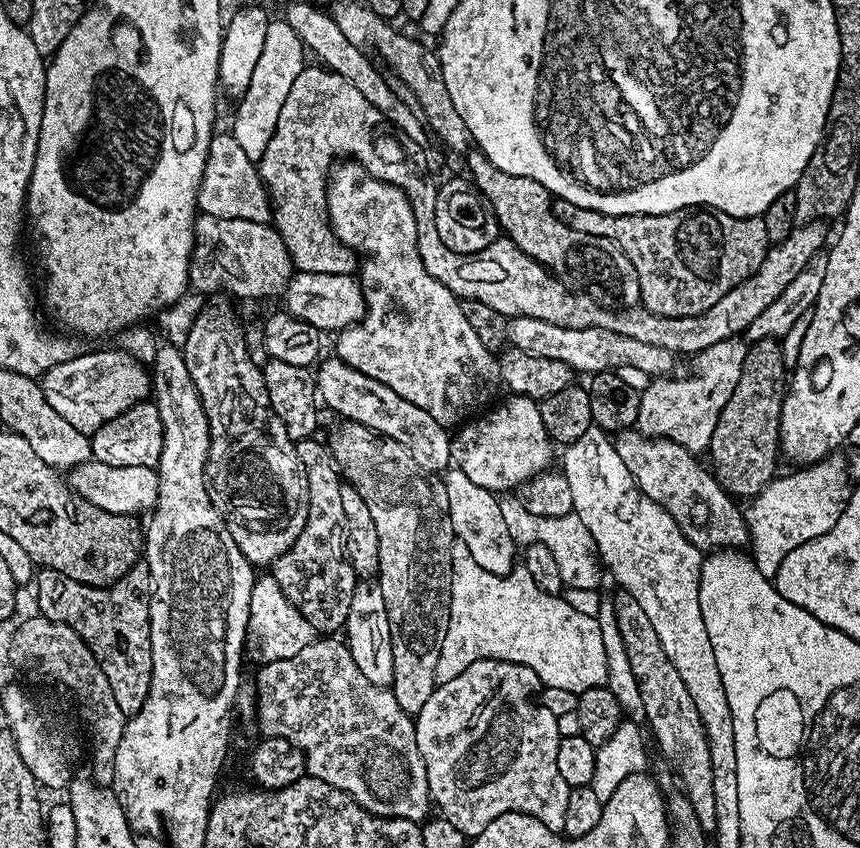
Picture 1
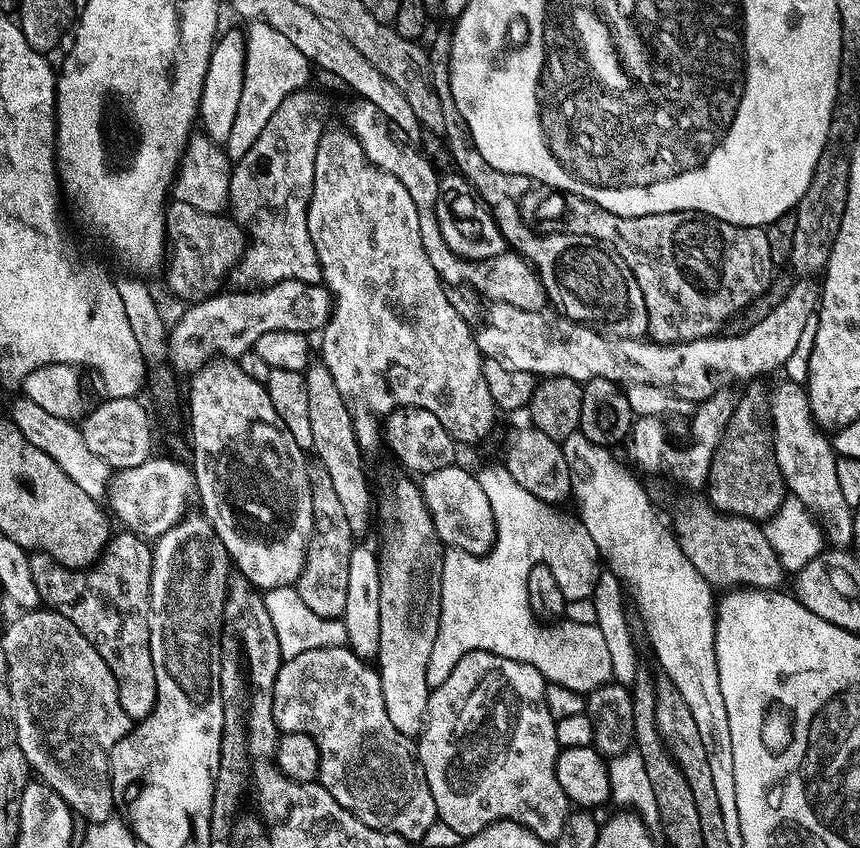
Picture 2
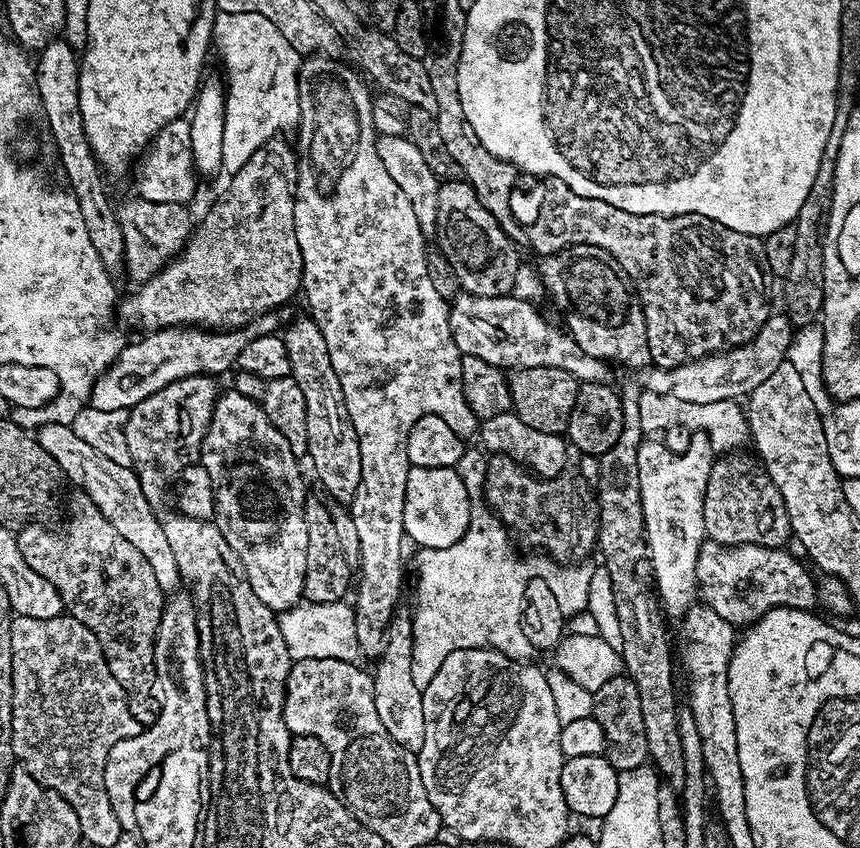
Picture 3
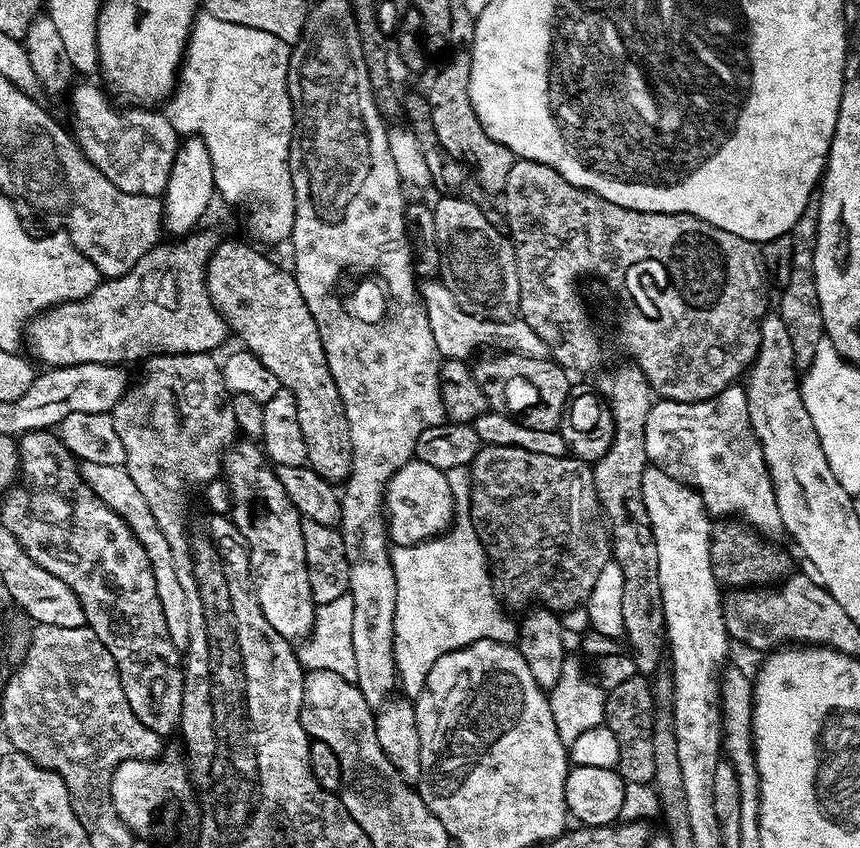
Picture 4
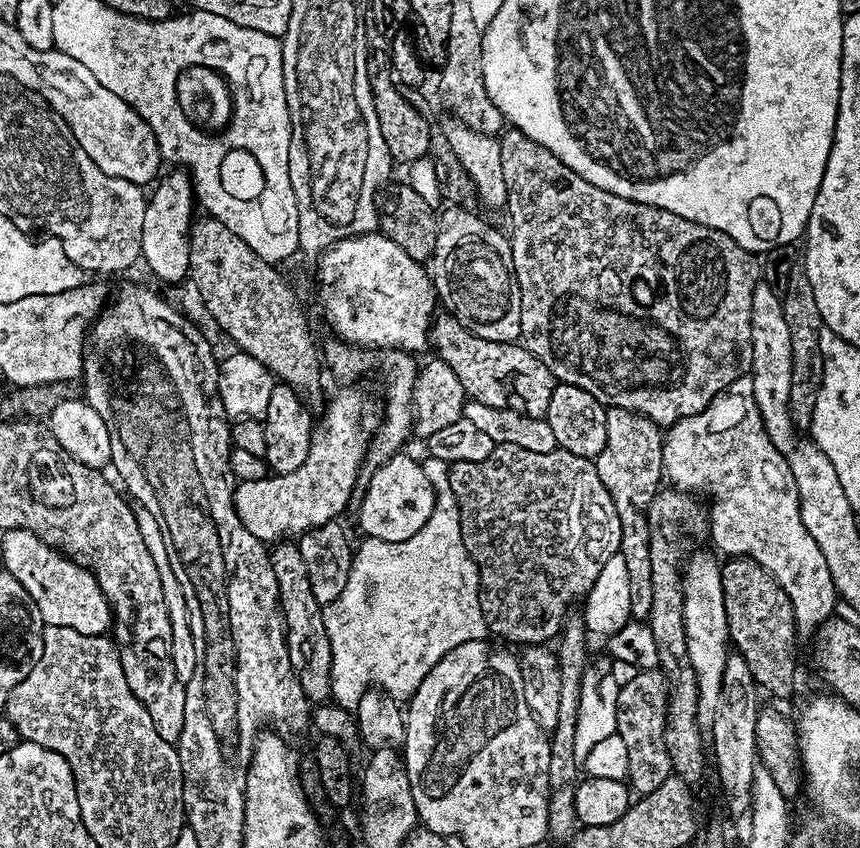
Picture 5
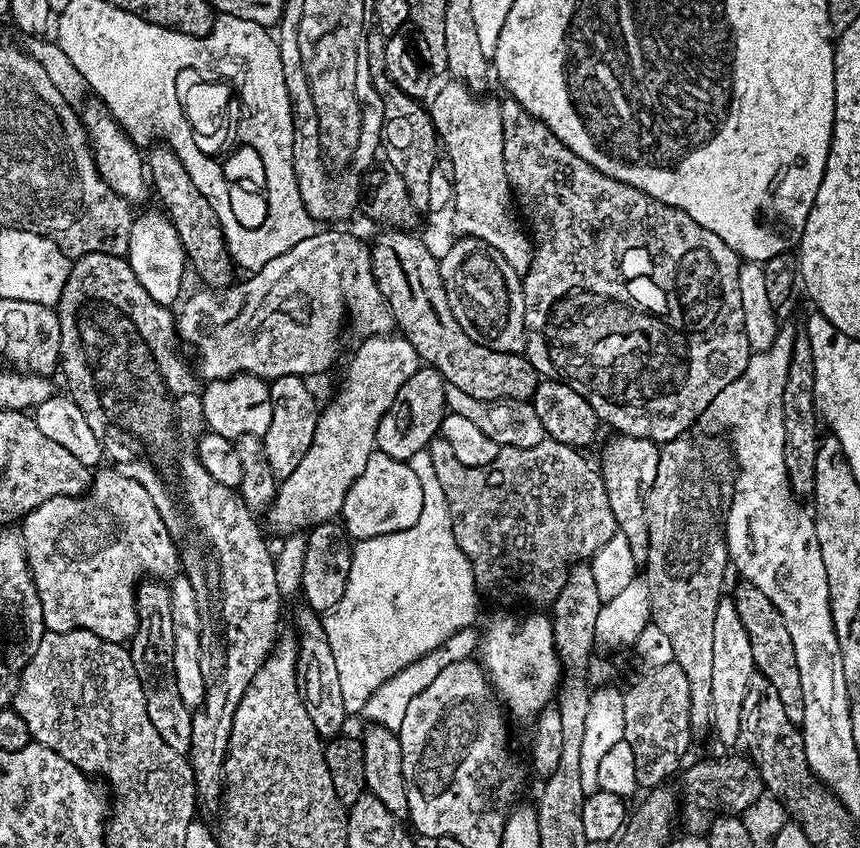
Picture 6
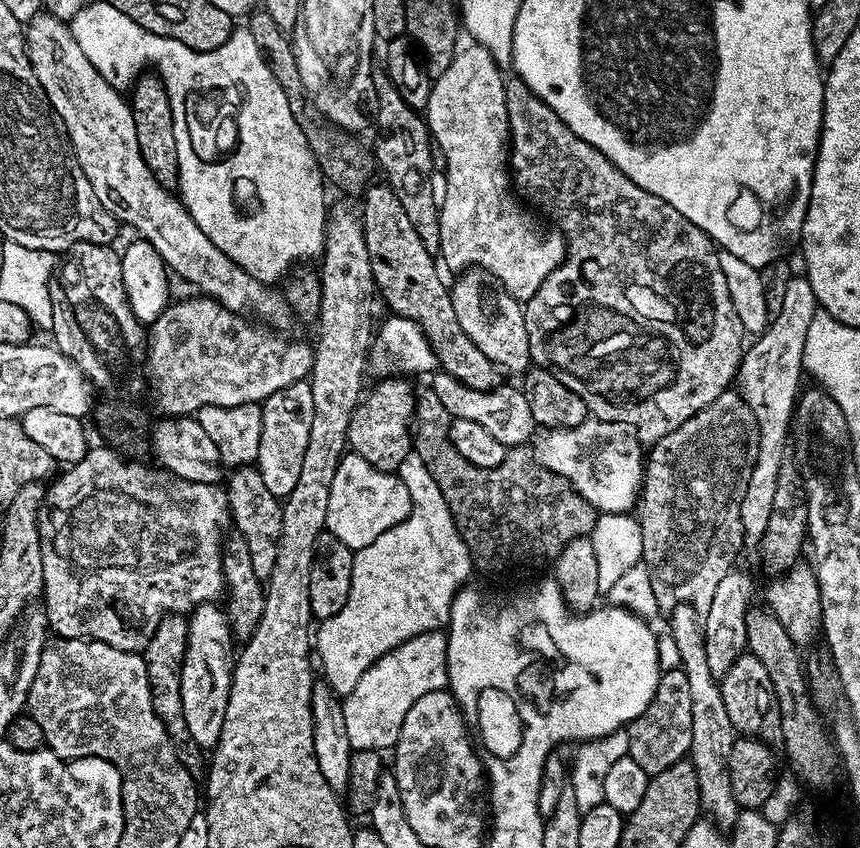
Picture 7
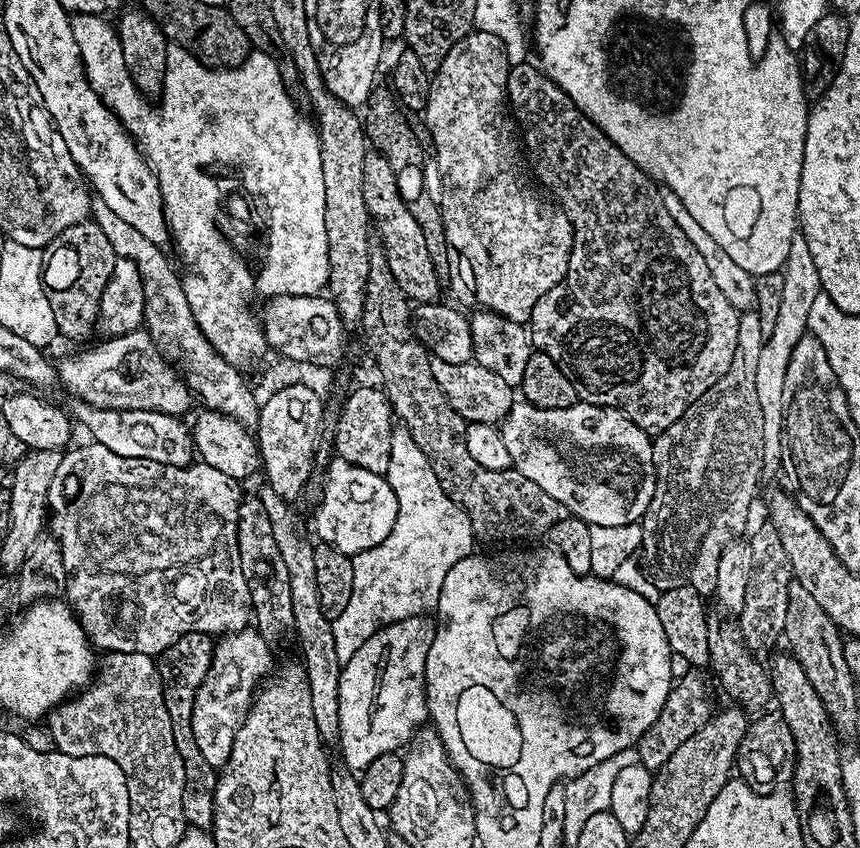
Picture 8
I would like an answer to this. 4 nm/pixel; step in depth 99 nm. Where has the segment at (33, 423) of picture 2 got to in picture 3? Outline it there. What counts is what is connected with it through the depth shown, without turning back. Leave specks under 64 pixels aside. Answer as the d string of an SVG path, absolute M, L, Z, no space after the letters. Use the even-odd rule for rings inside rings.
M67 423L42 425L38 439L50 458L54 458L57 469L67 479L69 476L76 483L75 487L87 494L98 510L102 510L106 522L110 522L110 526L114 526L114 530L118 530L118 534L122 534L122 538L126 538L126 542L133 544L142 553L142 558L150 562L150 570L154 570L154 578L158 578L160 589L165 594L175 593L176 583L180 584L182 580L178 562L163 533L156 508L142 492L139 479L131 467L102 458L102 454L98 454L94 446L86 446L86 442L82 442L82 438L78 438Z

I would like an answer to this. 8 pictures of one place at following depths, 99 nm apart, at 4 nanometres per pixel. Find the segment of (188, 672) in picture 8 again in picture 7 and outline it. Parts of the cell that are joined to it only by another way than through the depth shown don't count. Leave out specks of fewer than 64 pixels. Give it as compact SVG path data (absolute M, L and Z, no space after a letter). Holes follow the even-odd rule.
M169 614L160 621L154 638L142 655L148 664L148 679L152 681L152 701L154 702L154 714L166 726L168 739L171 740L178 762L186 766L186 770L193 774L203 773L206 768L205 753L190 738L190 730L186 726L186 718L182 714L182 694L180 693L180 662L186 654L188 645L188 622L183 615Z

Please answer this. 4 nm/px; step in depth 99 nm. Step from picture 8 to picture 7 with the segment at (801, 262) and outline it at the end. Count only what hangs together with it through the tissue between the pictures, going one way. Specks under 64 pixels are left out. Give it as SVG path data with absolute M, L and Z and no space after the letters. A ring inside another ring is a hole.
M794 274L786 284L782 310L778 317L769 320L768 327L747 345L740 361L738 373L738 391L750 406L758 422L760 441L758 458L750 474L750 486L742 498L742 526L745 537L756 542L763 537L770 519L771 506L774 503L775 479L778 466L786 459L784 443L790 440L790 425L794 419L794 405L801 391L800 376L804 366L804 347L806 330L810 330L810 318L818 310L814 290L810 290L807 275Z

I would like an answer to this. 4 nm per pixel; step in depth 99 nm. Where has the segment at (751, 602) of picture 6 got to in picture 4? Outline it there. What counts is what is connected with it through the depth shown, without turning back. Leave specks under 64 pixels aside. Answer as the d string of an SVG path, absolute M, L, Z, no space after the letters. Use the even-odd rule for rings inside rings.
M720 522L712 529L712 545L710 558L712 559L712 573L716 583L728 590L752 590L757 586L772 586L781 578L789 575L788 556L775 548L775 543L757 534L743 522Z

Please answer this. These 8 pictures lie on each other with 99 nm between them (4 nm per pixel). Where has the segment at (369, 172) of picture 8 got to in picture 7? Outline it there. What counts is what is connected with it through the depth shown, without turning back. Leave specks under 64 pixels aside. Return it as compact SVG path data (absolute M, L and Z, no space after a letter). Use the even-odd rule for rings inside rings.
M387 182L369 183L362 199L364 199L362 223L366 238L366 250L370 250L370 266L374 270L376 286L382 300L384 296L385 302L392 307L389 309L395 315L405 316L420 325L434 350L437 365L443 371L449 372L451 376L458 378L458 382L462 382L474 390L489 392L491 388L497 387L501 383L501 373L498 371L497 365L488 360L486 354L482 354L482 350L478 350L478 346L474 346L474 342L470 342L470 338L464 333L462 326L458 326L458 318L452 309L452 293L449 285L447 283L444 285L440 281L440 272L436 269L435 262L432 261L435 260L433 253L428 252L426 246L422 246L422 238L418 238L418 230L414 230L414 225L406 215L406 210L402 210L402 202L398 202L392 185Z

